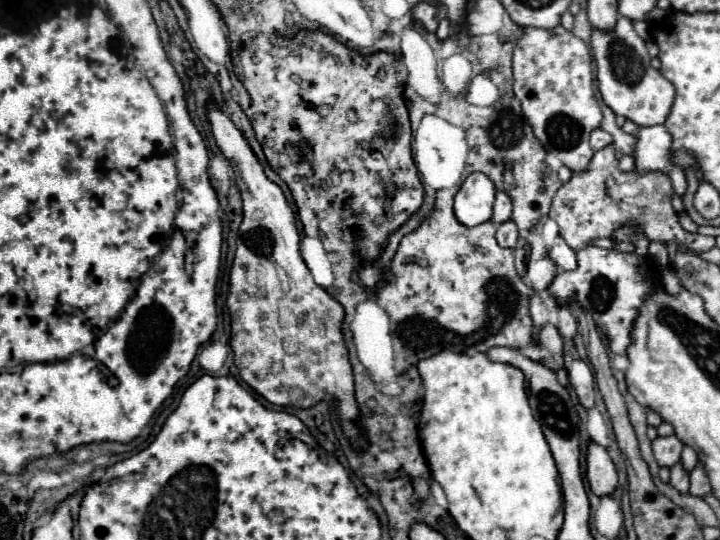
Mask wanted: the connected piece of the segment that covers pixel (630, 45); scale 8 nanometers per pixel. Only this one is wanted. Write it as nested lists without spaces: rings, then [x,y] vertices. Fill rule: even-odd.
[[[620,18],[614,32],[610,34],[602,34],[600,30],[594,30],[592,50],[598,68],[596,72],[598,90],[602,94],[604,104],[614,114],[632,120],[640,128],[664,124],[674,102],[674,86],[658,70],[650,66],[650,54],[646,50],[646,44],[634,32],[632,22],[628,18]]]

